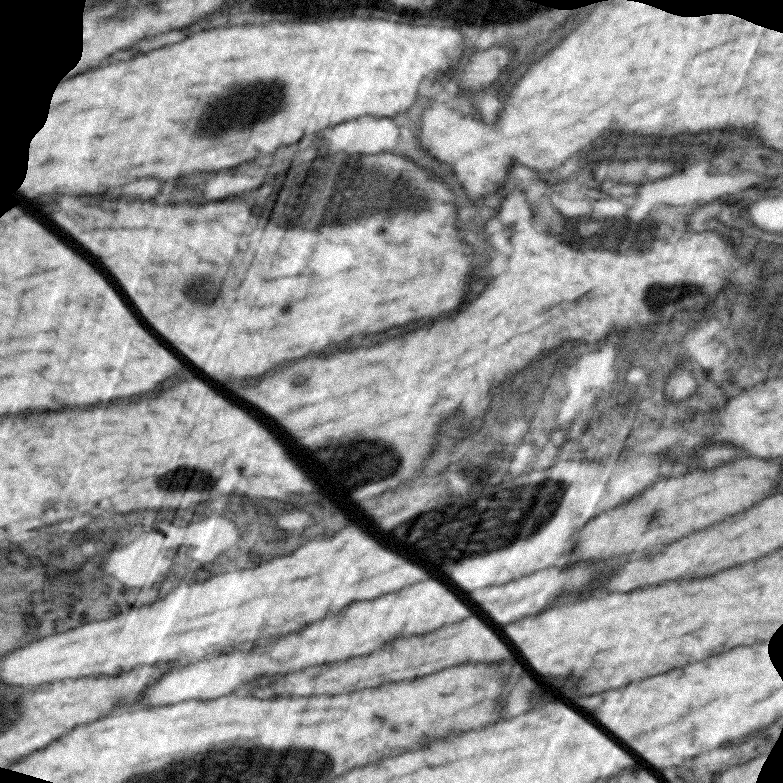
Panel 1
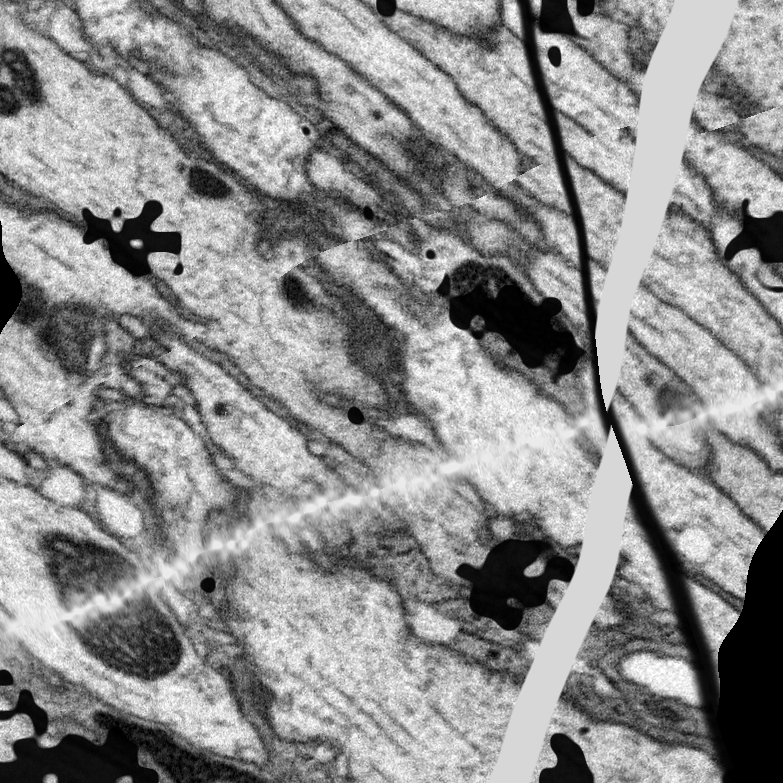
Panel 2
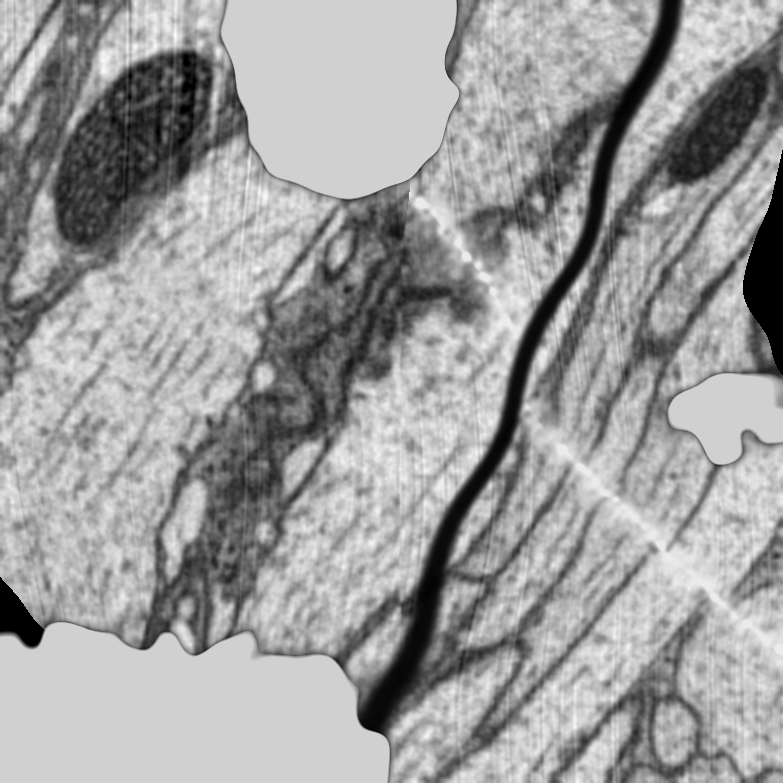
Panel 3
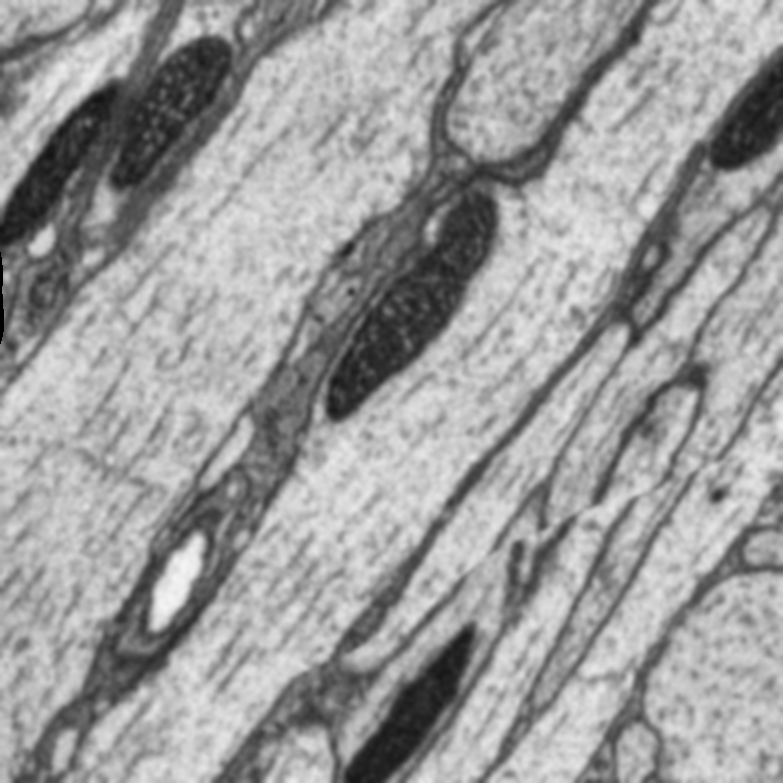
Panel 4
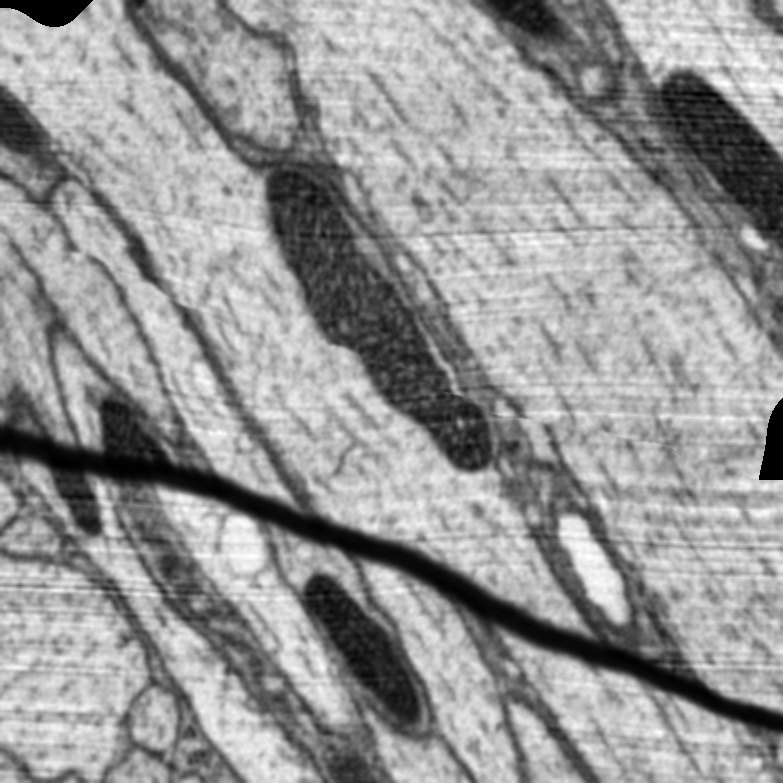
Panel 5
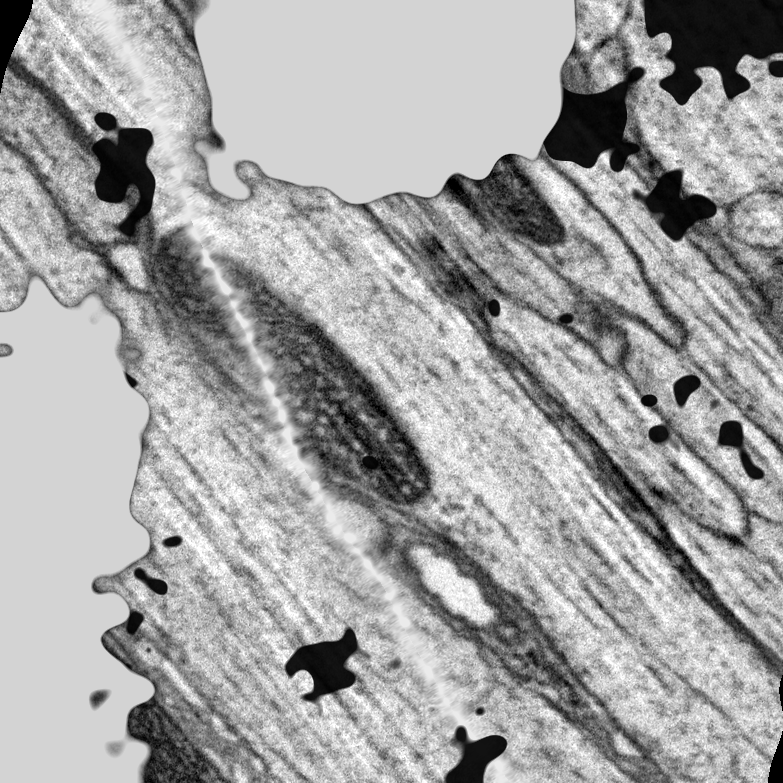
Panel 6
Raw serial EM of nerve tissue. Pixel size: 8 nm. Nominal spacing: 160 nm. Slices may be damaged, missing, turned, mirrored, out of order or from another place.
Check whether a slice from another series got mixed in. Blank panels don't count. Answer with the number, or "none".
none

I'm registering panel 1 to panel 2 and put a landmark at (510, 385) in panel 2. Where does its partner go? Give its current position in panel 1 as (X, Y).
(507, 450)

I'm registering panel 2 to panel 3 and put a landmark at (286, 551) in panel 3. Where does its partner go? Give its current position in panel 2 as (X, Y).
(524, 529)

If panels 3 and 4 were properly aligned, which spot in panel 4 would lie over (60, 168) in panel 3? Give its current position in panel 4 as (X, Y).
(109, 156)

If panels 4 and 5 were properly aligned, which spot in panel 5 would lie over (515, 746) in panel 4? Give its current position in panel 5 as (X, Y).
(273, 701)

